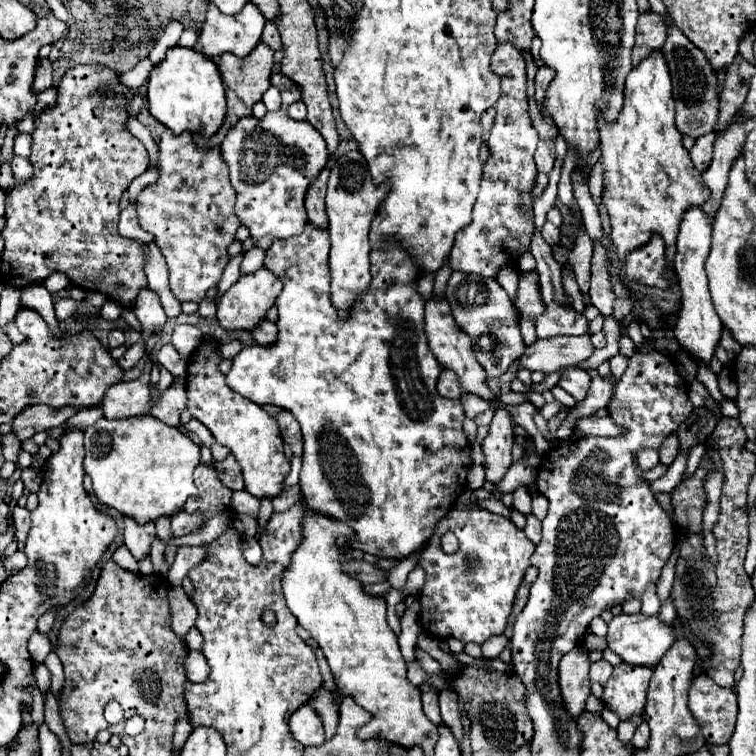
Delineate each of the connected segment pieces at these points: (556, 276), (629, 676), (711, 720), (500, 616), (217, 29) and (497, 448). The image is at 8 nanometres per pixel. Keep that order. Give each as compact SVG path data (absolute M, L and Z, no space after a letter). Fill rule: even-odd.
M534 233L530 253L536 259L536 271L538 271L538 279L540 279L540 295L542 295L542 303L546 305L544 313L536 319L538 337L542 339L542 337L556 337L556 335L586 335L588 333L588 319L582 313L576 313L572 309L572 305L568 303L564 289L562 289L558 261L552 257L552 247L542 239L540 233Z
M628 663L616 665L610 681L602 685L602 705L614 711L620 721L628 721L636 715L642 715L650 677L650 667L638 667Z
M698 675L690 685L688 709L702 729L706 743L728 743L736 725L736 693L714 685L708 675Z
M466 491L458 497L454 509L436 525L434 535L430 537L426 549L420 555L420 567L426 571L424 591L420 591L422 611L420 623L422 627L434 635L436 639L458 639L464 643L484 643L492 635L502 635L512 613L512 603L516 591L524 579L526 569L530 567L530 557L534 553L534 545L526 539L524 531L516 529L514 523L502 515L490 515L490 511L478 507L478 497L472 491ZM452 531L460 539L460 549L454 555L448 555L440 547L440 539L444 533Z
M246 3L238 15L230 15L230 17L226 17L224 13L218 13L218 9L214 9L214 5L210 5L208 15L206 15L206 23L204 23L200 37L198 37L200 51L206 57L216 57L222 53L234 53L236 57L246 57L258 45L264 25L266 25L266 19L262 17L262 13L258 13L258 7L252 3Z
M496 409L496 415L490 423L490 433L482 441L482 453L484 453L484 469L486 469L486 481L500 483L506 475L508 467L512 465L510 449L514 445L512 439L512 421L506 417L504 409Z

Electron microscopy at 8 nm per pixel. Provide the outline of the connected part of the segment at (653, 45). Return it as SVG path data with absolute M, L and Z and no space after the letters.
M640 13L636 25L636 45L632 49L632 65L636 67L650 53L662 49L666 41L666 25L652 13Z

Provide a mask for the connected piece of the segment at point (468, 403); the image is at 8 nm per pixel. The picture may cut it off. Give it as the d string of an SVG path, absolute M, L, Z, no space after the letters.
M464 393L462 397L460 397L460 403L462 403L462 407L464 407L464 413L466 413L466 417L470 417L470 419L474 419L480 411L484 411L486 407L496 407L496 401L484 401L484 399L480 399L480 397L476 397L476 395L468 395L468 393Z

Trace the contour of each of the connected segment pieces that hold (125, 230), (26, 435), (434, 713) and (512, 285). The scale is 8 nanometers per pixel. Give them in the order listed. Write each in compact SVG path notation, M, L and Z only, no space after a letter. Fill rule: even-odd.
M130 203L130 205L120 213L118 229L120 229L122 237L128 237L128 239L134 239L134 241L140 241L140 243L152 243L154 237L140 227L134 211L136 211L136 203Z
M34 405L26 409L26 413L20 413L14 421L14 435L20 441L30 439L38 431L48 431L54 427L60 427L70 419L74 413L78 413L78 407L66 407L66 409L50 409L48 405Z
M436 689L422 691L422 705L424 705L424 713L426 713L436 725L440 725L440 723L442 723L442 717L440 717L440 711L438 711L438 691L436 691Z
M502 267L498 271L498 283L506 289L506 293L510 295L512 301L516 301L516 289L518 289L518 269L510 269L510 267Z

